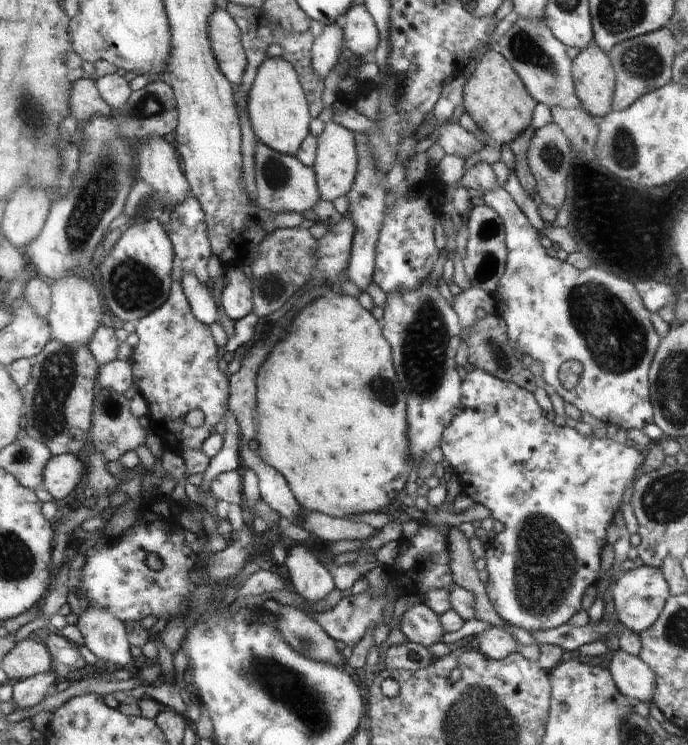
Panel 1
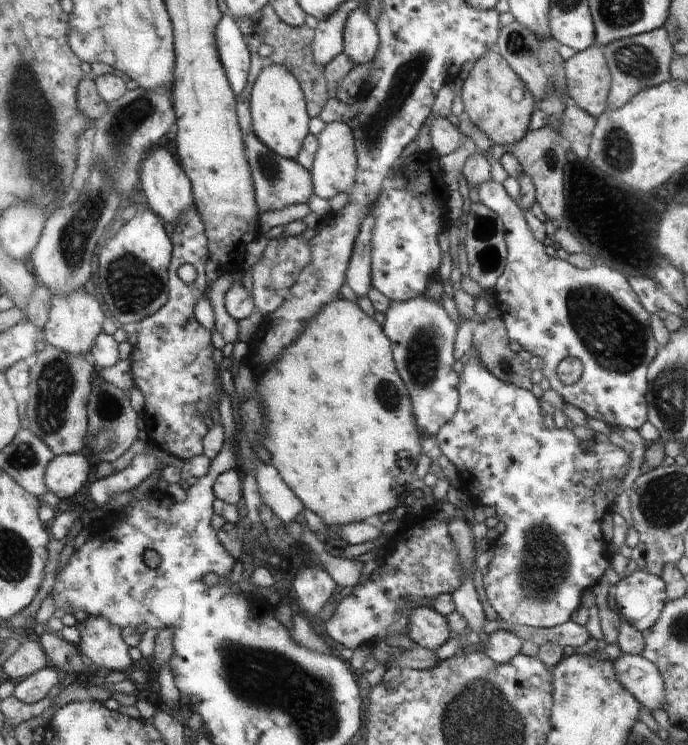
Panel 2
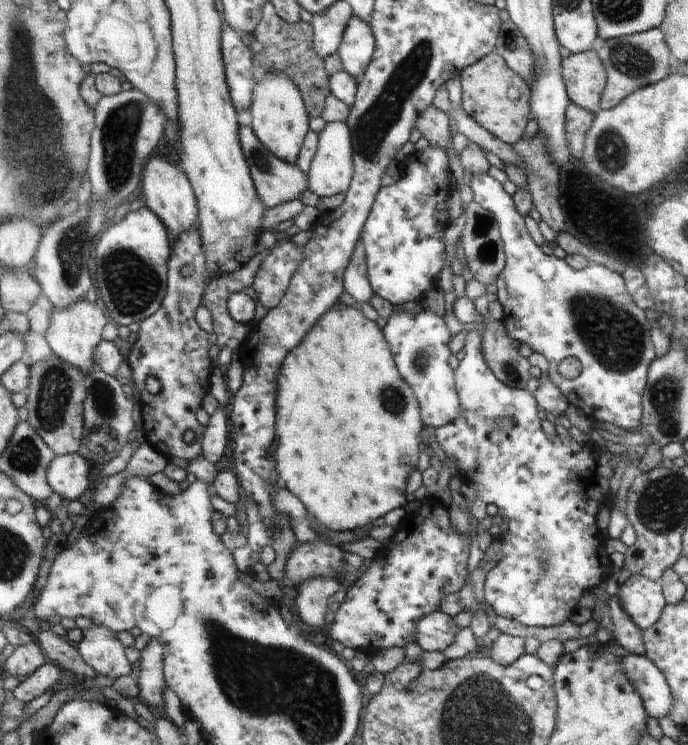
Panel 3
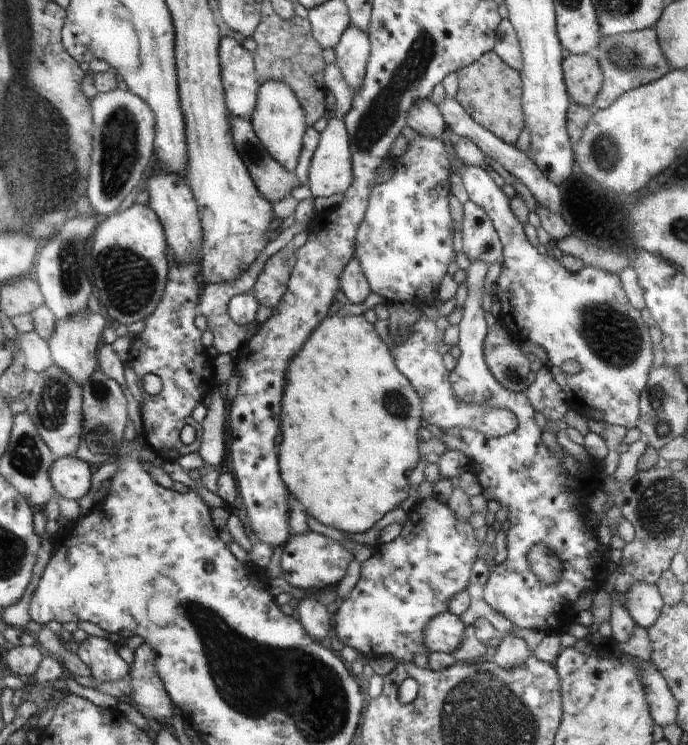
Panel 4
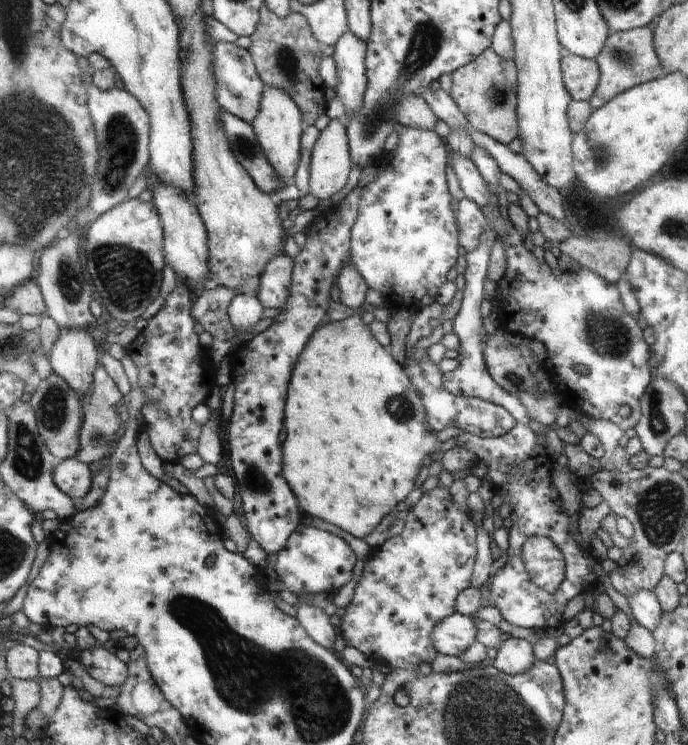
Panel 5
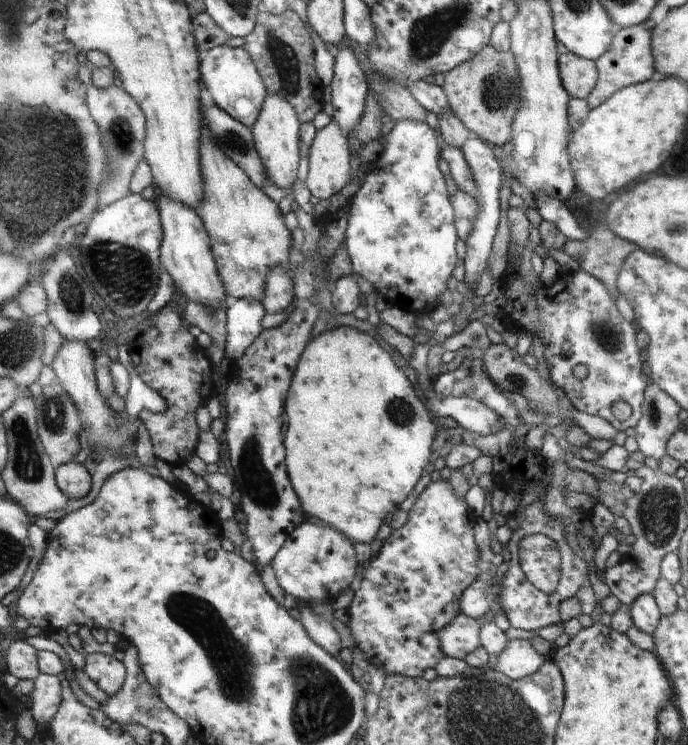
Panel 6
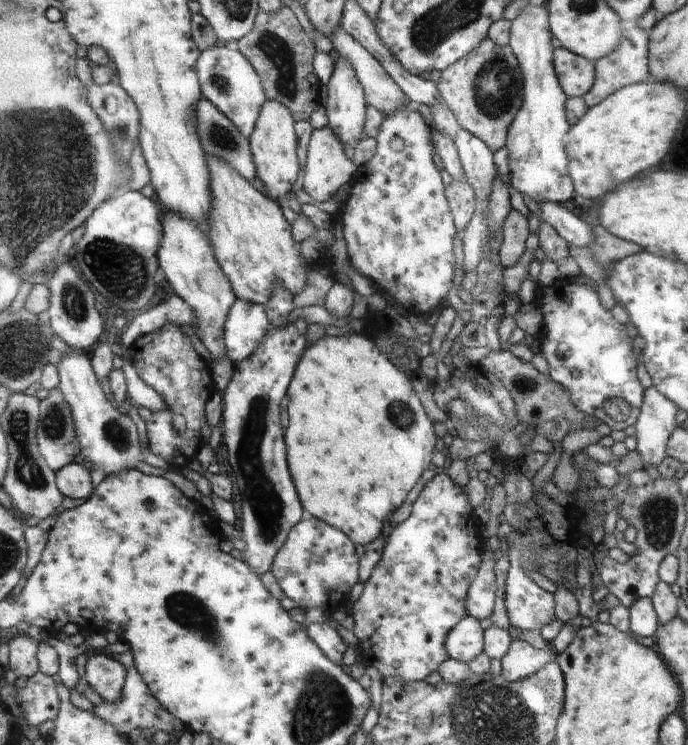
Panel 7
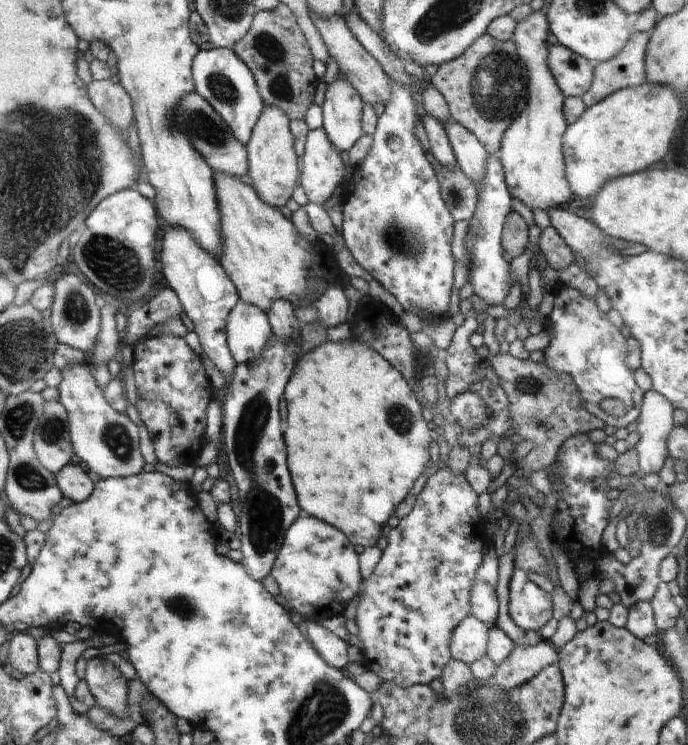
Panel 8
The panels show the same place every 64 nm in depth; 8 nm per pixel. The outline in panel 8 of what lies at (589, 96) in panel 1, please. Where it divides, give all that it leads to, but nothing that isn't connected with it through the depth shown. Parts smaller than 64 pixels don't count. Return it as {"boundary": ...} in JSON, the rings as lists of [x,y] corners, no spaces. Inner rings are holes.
{"boundary":[[[549,46],[549,69],[566,97],[581,97],[593,84],[595,63],[568,47]]]}

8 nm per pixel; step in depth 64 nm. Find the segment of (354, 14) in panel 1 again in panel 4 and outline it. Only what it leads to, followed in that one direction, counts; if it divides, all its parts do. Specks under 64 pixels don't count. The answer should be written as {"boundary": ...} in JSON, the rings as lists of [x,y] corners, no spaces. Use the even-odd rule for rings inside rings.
{"boundary":[[[350,24],[333,49],[337,56],[336,66],[356,92],[364,80],[371,53],[369,34],[364,29]]]}

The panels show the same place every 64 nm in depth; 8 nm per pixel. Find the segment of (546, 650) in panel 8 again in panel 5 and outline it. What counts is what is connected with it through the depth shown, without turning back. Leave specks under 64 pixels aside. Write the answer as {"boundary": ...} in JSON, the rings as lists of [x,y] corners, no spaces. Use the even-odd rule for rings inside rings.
{"boundary":[[[510,636],[497,648],[494,666],[506,674],[520,674],[531,667],[535,660],[533,644],[526,639]]]}

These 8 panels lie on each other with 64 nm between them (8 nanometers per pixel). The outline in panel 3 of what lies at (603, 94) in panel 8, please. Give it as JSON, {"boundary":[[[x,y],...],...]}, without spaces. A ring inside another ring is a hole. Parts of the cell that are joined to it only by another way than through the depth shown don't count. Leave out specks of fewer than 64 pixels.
{"boundary":[[[659,28],[599,42],[597,53],[608,71],[608,84],[601,98],[602,109],[613,109],[620,105],[629,94],[646,85],[656,84],[672,73],[672,51]]]}

